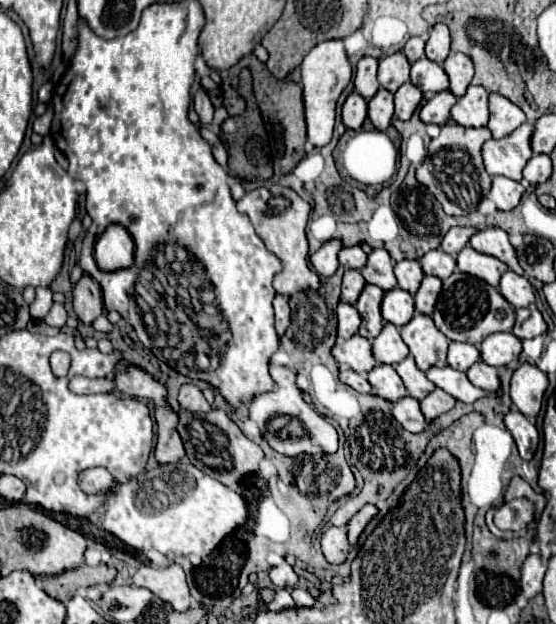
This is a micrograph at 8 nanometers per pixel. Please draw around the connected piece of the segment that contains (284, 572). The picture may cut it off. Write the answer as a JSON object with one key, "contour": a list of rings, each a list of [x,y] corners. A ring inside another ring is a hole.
{"contour":[[[282,562],[280,566],[270,568],[268,574],[270,574],[270,580],[276,588],[288,588],[290,590],[298,582],[298,576],[296,576],[296,572],[292,570],[292,566],[288,562]]]}

